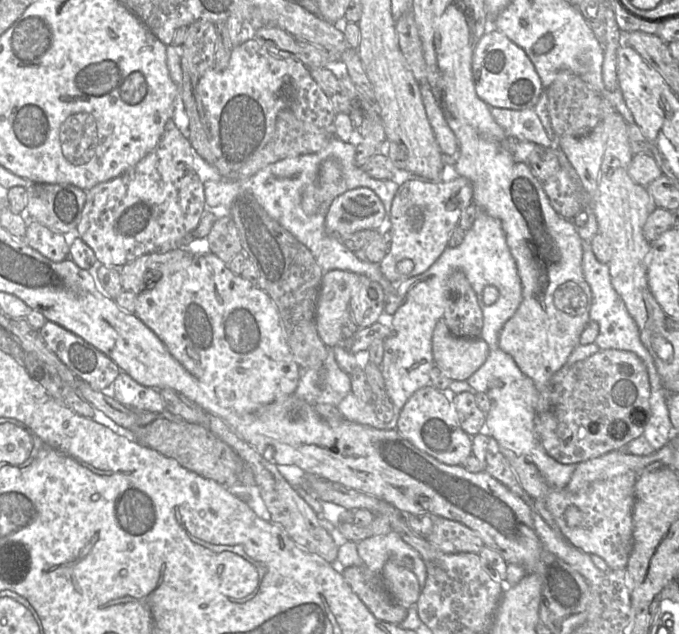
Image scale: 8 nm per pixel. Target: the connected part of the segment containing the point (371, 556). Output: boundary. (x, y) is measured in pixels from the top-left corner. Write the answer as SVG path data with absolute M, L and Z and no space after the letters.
M393 530L387 534L372 535L357 542L357 552L363 560L363 565L379 574L388 559L399 566L403 566L402 558L405 556L414 560L413 548Z

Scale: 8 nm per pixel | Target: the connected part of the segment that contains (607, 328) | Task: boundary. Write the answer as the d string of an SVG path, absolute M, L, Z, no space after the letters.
M584 242L582 271L592 293L589 318L599 325L599 333L594 343L600 350L616 349L633 352L644 362L648 376L651 376L650 368L654 368L653 358L641 343L637 324L628 313L623 300L611 284L608 264L603 264L597 260L590 248L589 242Z

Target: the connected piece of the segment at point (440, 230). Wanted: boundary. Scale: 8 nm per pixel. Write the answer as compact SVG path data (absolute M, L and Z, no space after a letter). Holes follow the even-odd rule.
M456 176L448 181L427 181L417 177L410 177L405 180L397 189L392 201L390 215L384 229L390 233L389 251L380 263L380 270L383 276L392 284L397 284L404 279L417 276L425 272L443 253L448 246L450 236L458 226L463 211L473 201L473 189L471 182L463 177ZM404 259L414 262L414 268L407 274L400 274L396 265Z

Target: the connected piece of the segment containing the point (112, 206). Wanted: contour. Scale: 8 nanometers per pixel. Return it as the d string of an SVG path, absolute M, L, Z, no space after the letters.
M169 119L157 147L119 177L97 184L86 191L86 202L77 234L94 252L98 262L120 269L138 257L152 252L184 248L181 240L199 224L205 212L204 185L193 168L193 147Z

